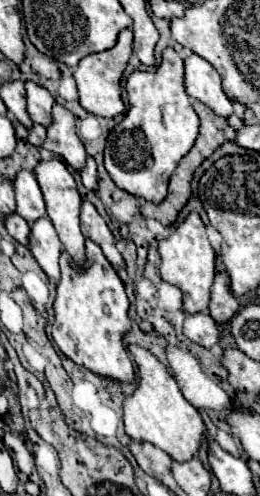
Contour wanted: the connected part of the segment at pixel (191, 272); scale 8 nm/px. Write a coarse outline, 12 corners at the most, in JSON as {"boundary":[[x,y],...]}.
{"boundary":[[198,213],[158,245],[184,311],[208,311],[216,253]]}

